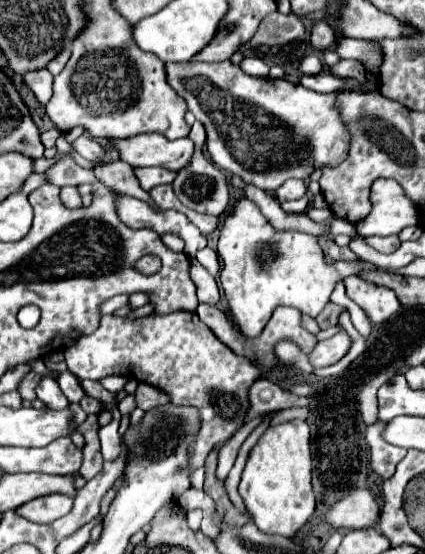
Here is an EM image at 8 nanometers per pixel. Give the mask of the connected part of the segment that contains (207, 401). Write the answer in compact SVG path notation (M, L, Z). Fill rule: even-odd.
M194 312L146 316L138 320L113 314L102 316L100 326L92 334L80 336L64 350L64 356L68 370L80 380L100 380L110 374L122 374L166 390L174 406L198 408L200 432L194 442L194 456L188 462L192 470L204 464L214 444L230 438L242 424L248 412L248 388L260 376L260 370L250 364L248 358L234 354Z

